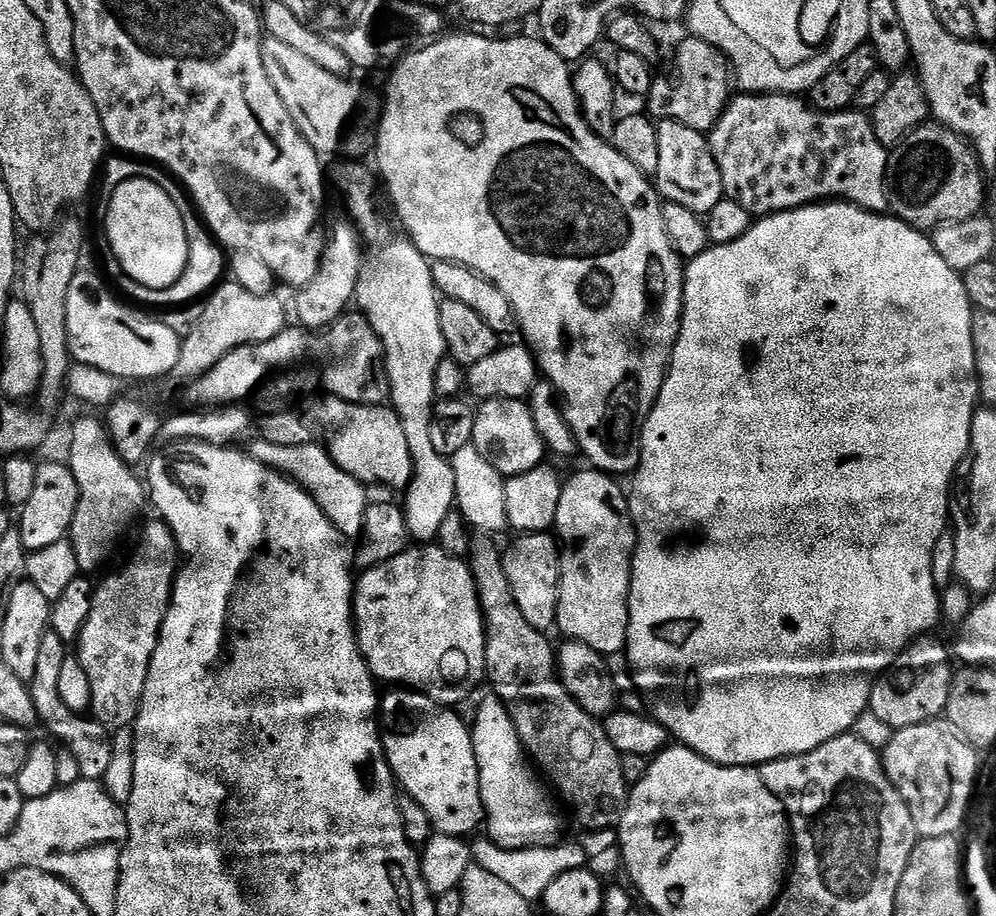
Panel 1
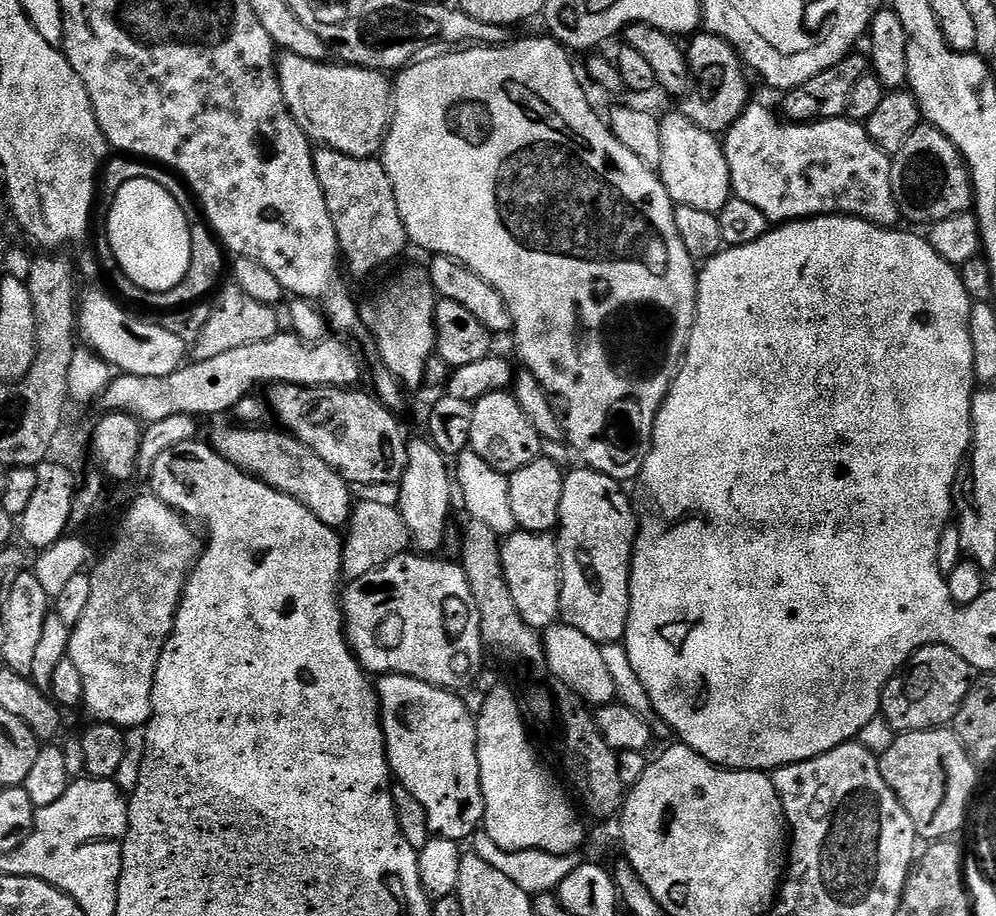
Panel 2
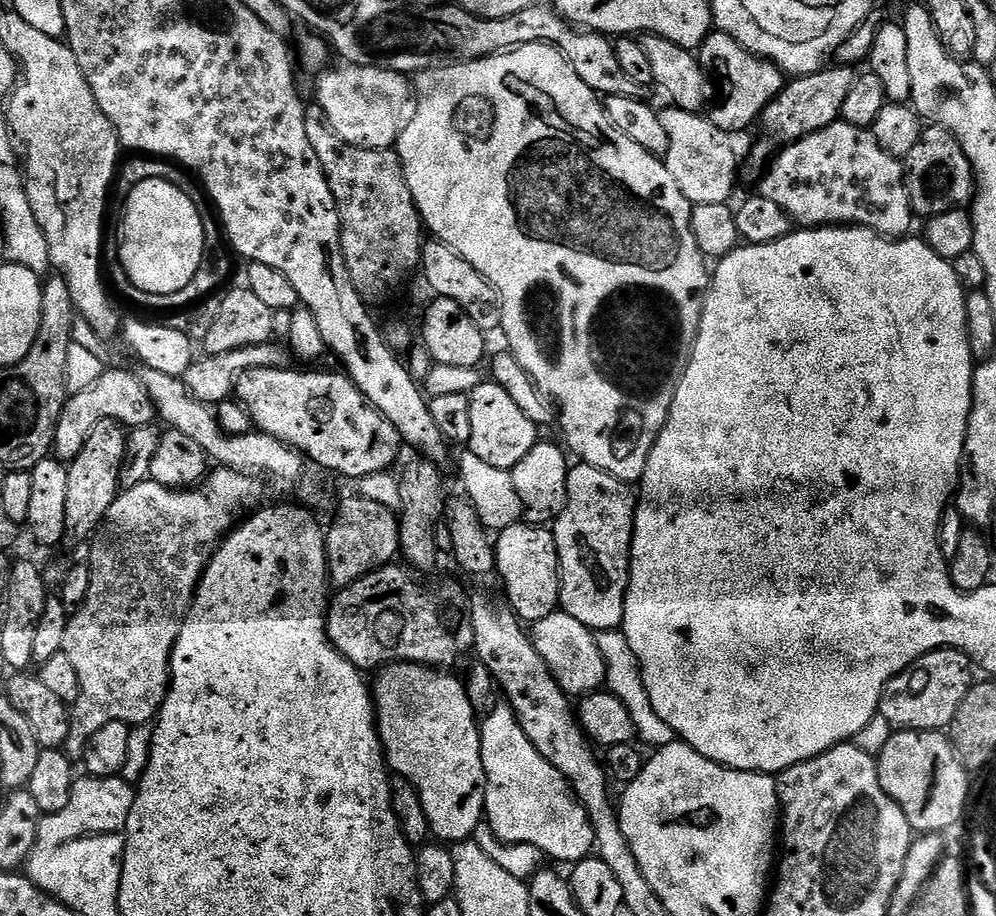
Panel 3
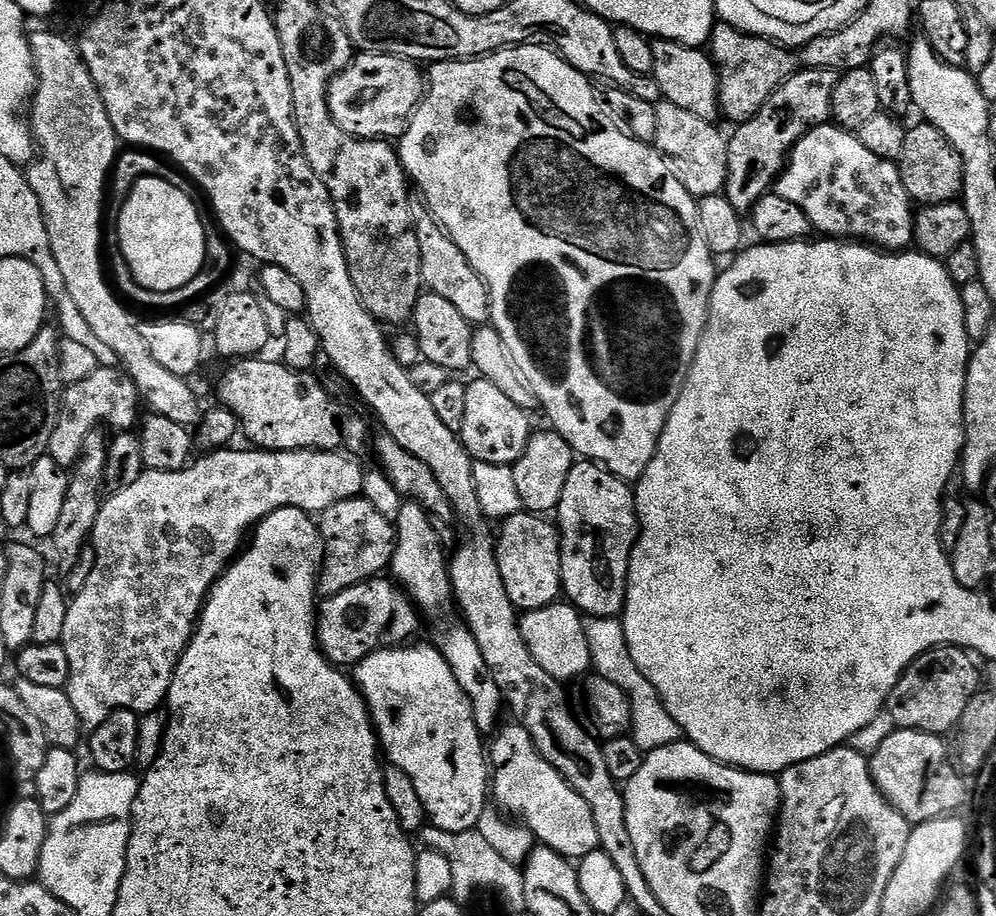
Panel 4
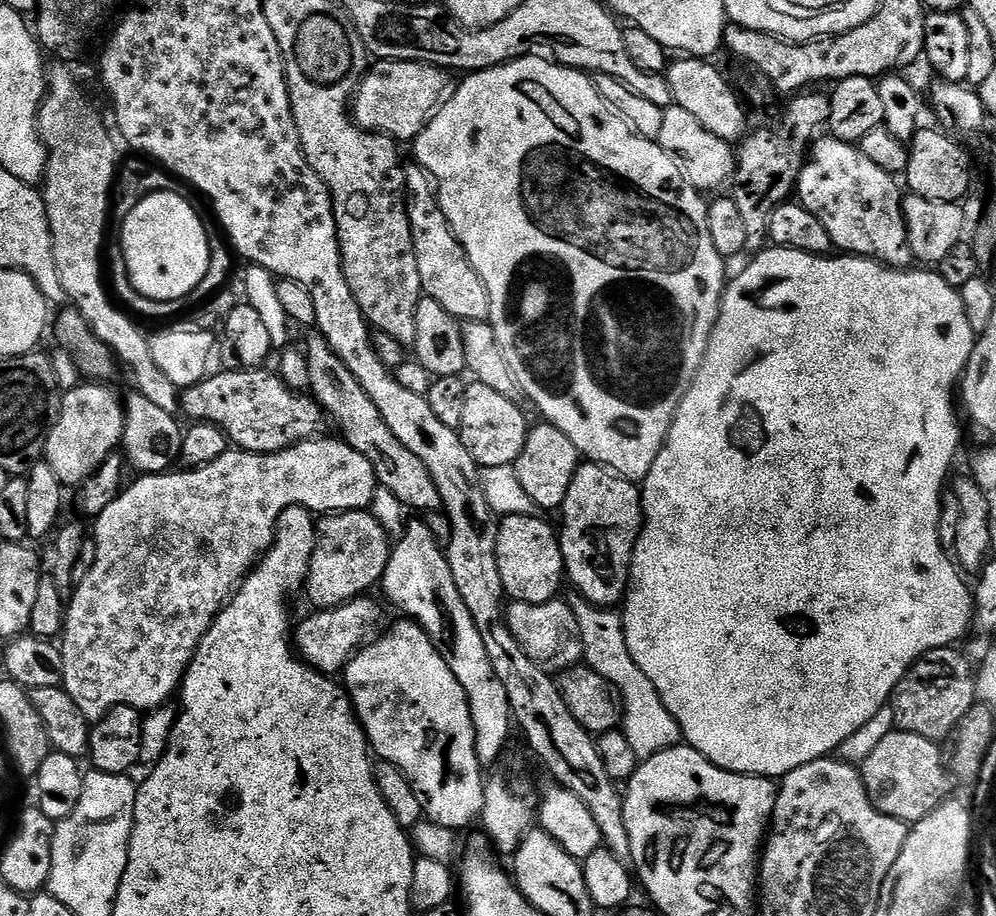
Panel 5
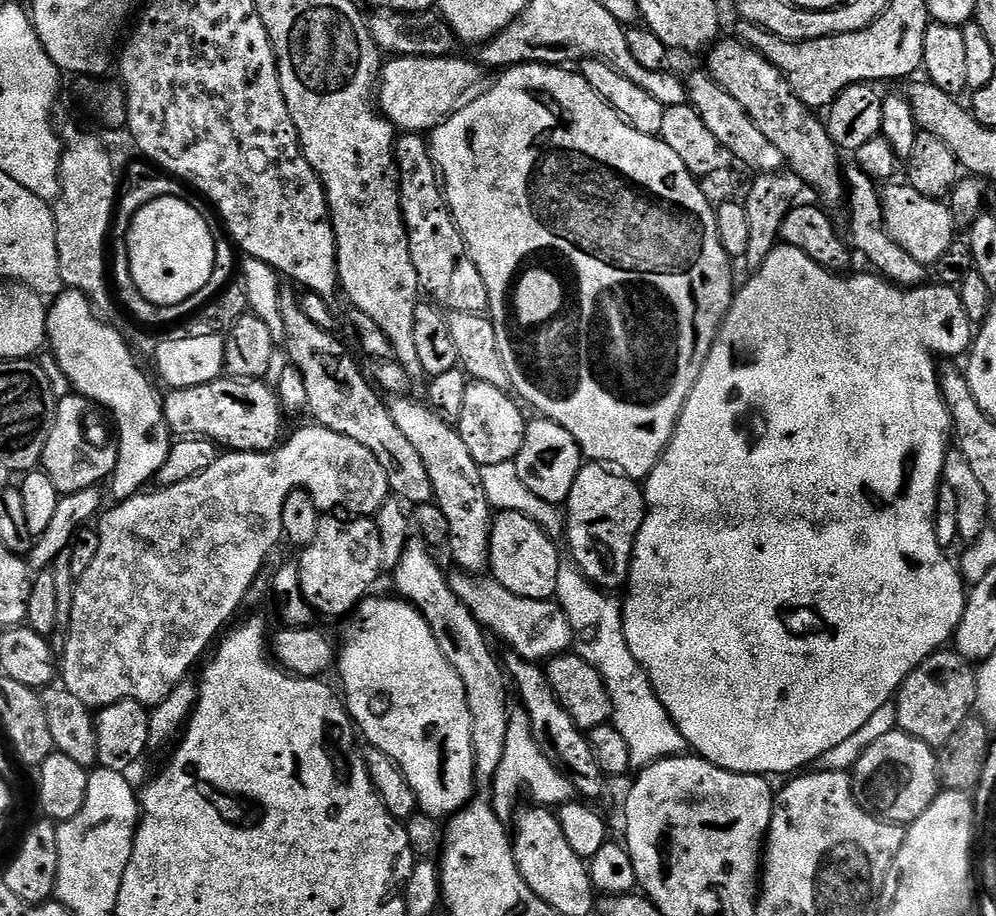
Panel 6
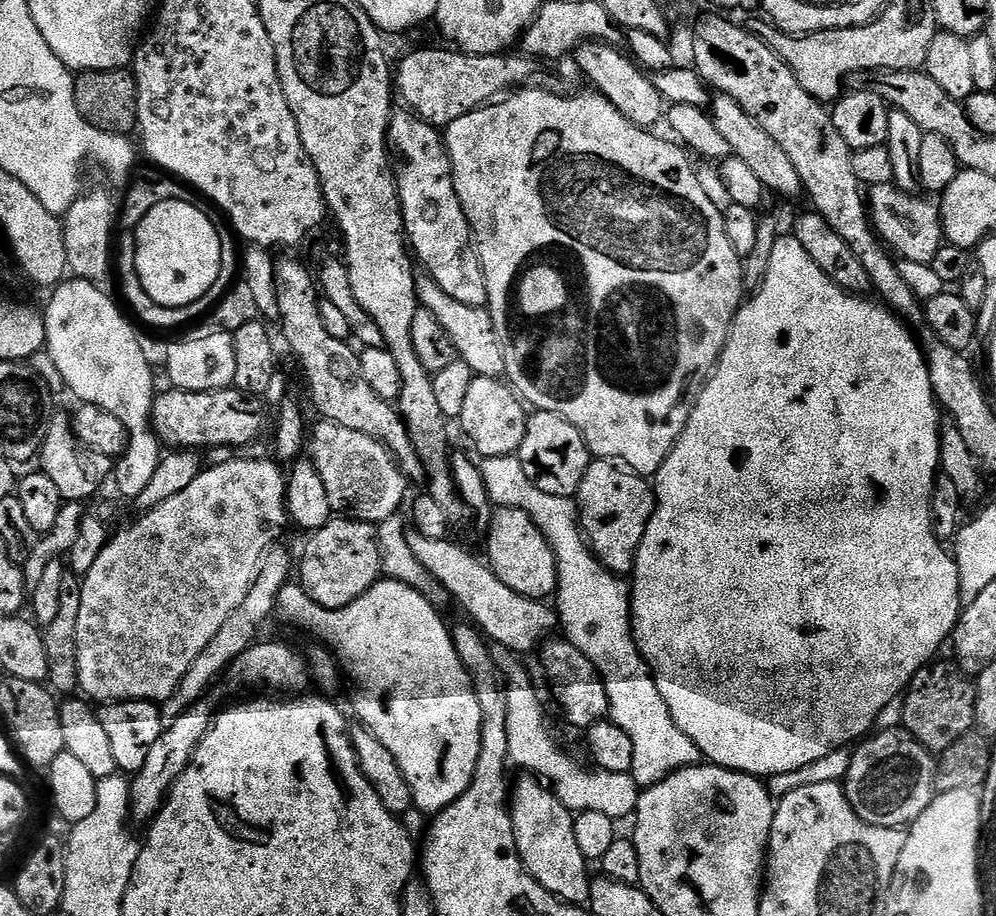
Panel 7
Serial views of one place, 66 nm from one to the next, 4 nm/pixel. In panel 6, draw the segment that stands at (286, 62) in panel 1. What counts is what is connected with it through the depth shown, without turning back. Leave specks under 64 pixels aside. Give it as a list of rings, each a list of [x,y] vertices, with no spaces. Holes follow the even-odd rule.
[[[392,56],[381,67],[378,81],[378,107],[392,124],[404,134],[431,134],[448,117],[462,110],[481,95],[480,83],[485,69],[475,59],[451,56]]]

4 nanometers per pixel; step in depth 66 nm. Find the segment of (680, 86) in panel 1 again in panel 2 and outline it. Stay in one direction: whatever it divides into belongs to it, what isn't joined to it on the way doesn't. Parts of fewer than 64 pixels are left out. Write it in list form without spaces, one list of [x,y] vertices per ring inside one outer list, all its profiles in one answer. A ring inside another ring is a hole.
[[[697,31],[688,42],[686,55],[694,87],[683,97],[683,119],[694,122],[694,126],[698,126],[704,132],[723,134],[744,113],[750,103],[749,73],[746,71],[746,65],[732,44],[713,32]]]

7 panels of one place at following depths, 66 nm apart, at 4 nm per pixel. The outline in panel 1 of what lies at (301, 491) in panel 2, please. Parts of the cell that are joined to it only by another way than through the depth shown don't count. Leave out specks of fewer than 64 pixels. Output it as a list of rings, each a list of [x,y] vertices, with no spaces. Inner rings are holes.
[[[261,440],[251,441],[250,455],[258,462],[262,462],[267,468],[272,468],[282,476],[289,477],[295,484],[308,491],[322,506],[326,518],[342,530],[346,539],[356,542],[363,537],[364,523],[366,522],[366,510],[368,509],[368,490],[359,480],[346,474],[334,458],[330,458],[328,449],[323,443],[313,442],[303,444],[302,446],[274,446],[271,442],[262,442]]]

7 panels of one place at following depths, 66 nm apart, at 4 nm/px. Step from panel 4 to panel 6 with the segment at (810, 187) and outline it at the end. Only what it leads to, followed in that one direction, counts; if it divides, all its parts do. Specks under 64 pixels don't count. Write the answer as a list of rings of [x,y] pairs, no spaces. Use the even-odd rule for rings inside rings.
[[[855,166],[849,167],[846,172],[846,205],[848,204],[848,232],[846,228],[846,236],[850,241],[851,247],[857,253],[860,252],[873,264],[875,271],[883,276],[885,280],[890,280],[894,284],[899,284],[902,288],[919,288],[929,279],[929,269],[922,263],[918,262],[910,254],[906,254],[906,250],[902,250],[902,246],[896,244],[891,233],[885,227],[884,223],[884,201],[882,199],[881,189],[878,187],[877,181],[867,176],[860,168]]]

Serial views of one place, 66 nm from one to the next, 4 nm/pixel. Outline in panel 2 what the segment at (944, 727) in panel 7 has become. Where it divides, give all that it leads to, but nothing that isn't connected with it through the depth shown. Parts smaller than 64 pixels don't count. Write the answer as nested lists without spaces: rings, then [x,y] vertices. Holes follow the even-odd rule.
[[[927,644],[889,675],[882,690],[880,715],[898,734],[943,728],[955,721],[973,683],[974,669],[962,654],[958,654],[958,650],[945,644]]]

